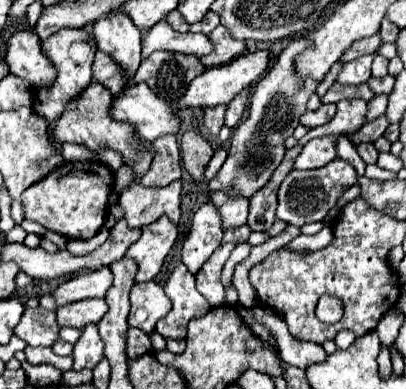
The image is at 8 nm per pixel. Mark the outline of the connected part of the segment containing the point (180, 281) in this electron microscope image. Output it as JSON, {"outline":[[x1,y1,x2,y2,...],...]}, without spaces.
{"outline":[[184,264,174,268,164,284,164,292,172,302,172,310,162,320,158,320,156,332,164,338,186,338,188,322,192,318,204,316,212,306,196,290,196,278]]}

